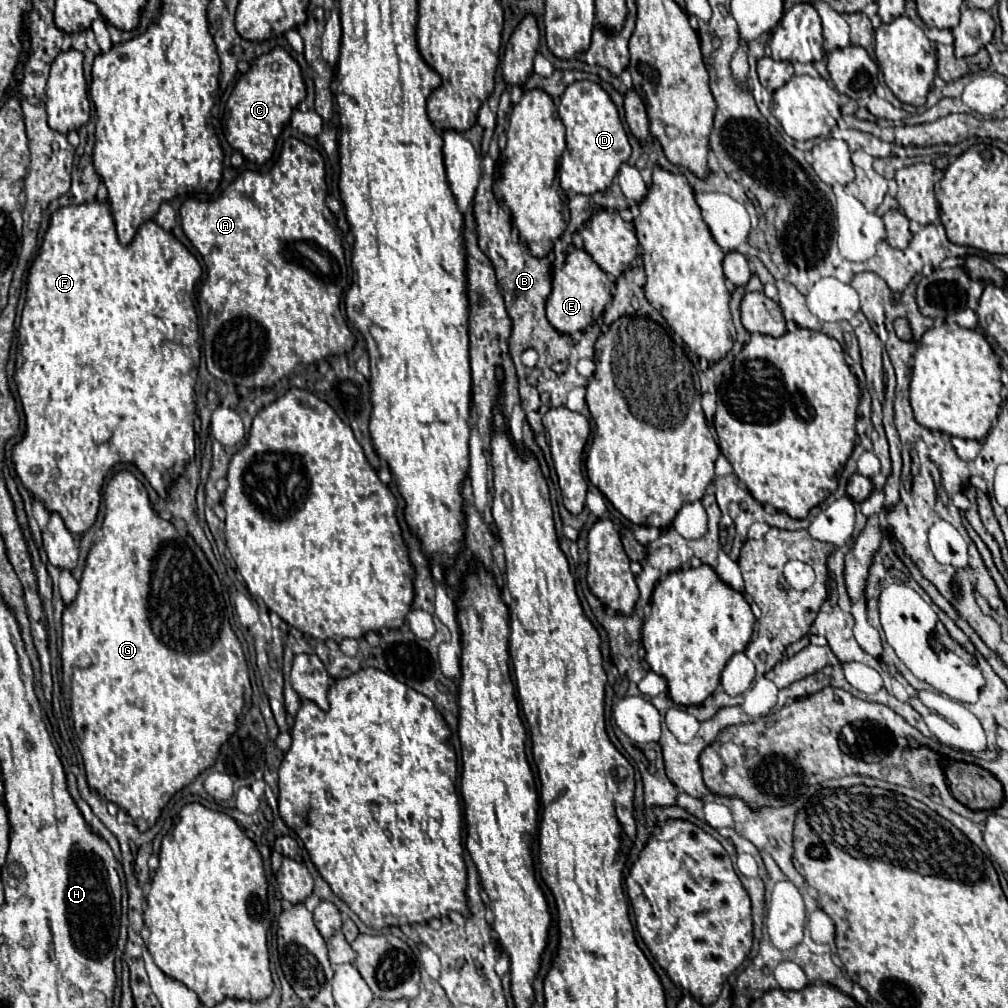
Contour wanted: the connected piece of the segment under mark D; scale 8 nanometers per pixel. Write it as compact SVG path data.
M578 80L570 84L562 94L558 112L566 126L566 152L562 154L558 170L560 186L564 188L564 192L576 192L586 196L594 192L604 192L632 152L616 104L600 84L590 80Z

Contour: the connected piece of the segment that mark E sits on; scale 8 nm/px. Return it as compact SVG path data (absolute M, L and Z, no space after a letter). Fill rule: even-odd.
M574 248L566 254L566 262L564 262L562 270L554 272L552 292L546 300L546 316L558 332L574 334L574 332L590 326L602 314L602 310L610 302L610 298L612 296L610 296L608 274L602 272L602 268L598 268L598 264L594 264L592 256L586 250Z

